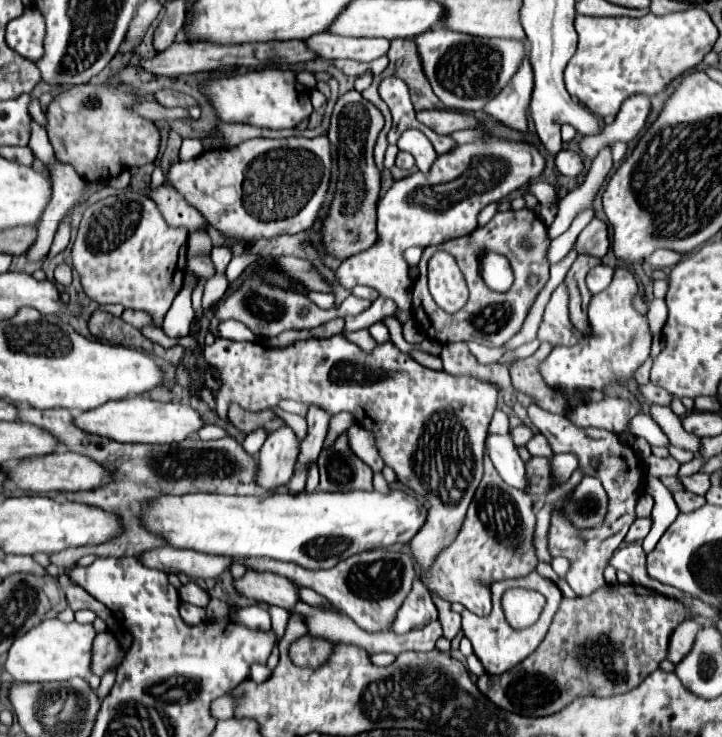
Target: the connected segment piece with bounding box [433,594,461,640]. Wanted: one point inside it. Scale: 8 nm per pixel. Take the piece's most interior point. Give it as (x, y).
(450, 621)

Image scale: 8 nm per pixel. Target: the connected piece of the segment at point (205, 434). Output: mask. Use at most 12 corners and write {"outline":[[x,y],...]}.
{"outline":[[207,424],[197,432],[199,438],[215,440],[227,436],[223,428]]}

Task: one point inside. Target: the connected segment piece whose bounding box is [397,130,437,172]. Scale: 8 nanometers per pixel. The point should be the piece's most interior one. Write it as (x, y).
(415, 142)

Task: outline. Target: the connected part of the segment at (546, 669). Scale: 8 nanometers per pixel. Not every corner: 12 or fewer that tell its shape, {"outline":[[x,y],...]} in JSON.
{"outline":[[637,584],[563,598],[537,650],[479,676],[549,716],[659,668],[683,604]]}

